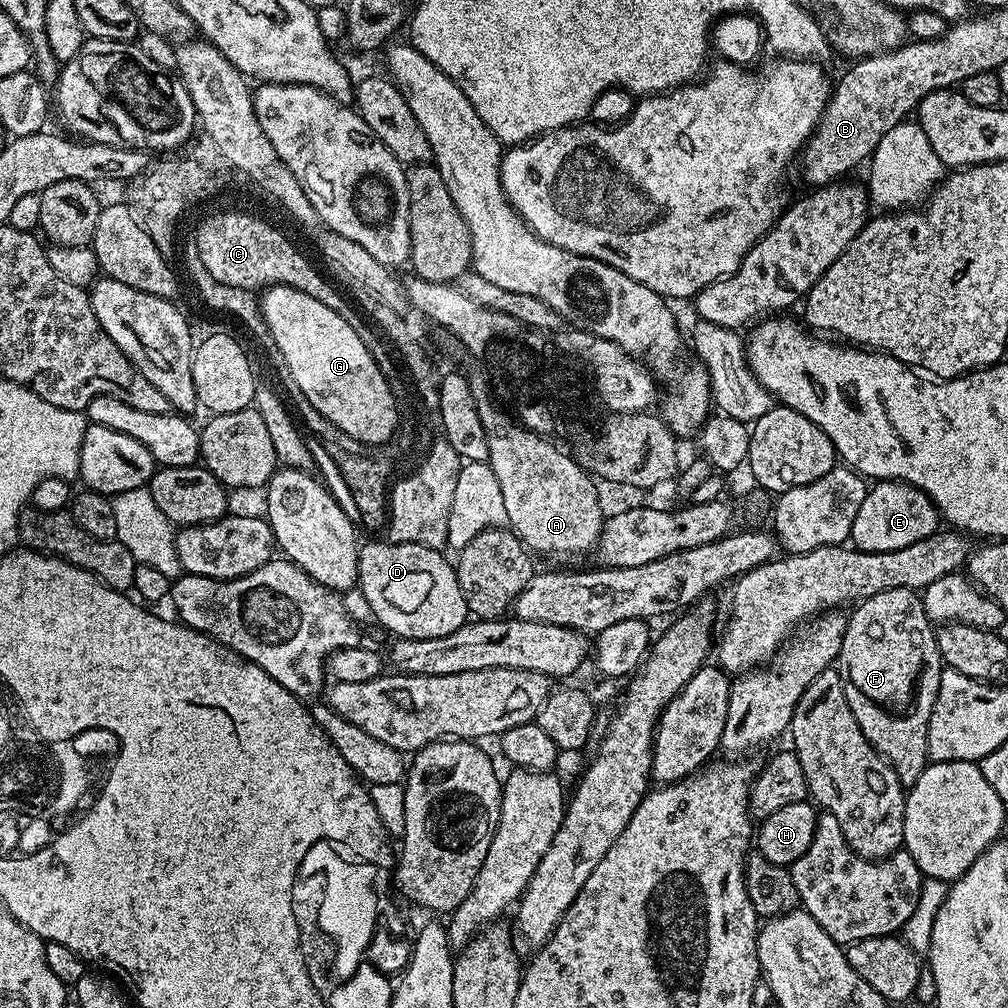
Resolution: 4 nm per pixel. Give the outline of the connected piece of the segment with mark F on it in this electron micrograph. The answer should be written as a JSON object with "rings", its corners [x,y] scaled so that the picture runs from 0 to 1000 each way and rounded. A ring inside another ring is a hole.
{"rings":[[[904,583],[875,585],[875,589],[860,591],[852,596],[845,605],[831,652],[831,666],[837,678],[839,696],[843,696],[843,704],[847,704],[847,712],[851,712],[851,720],[855,720],[855,728],[859,728],[873,749],[881,753],[894,778],[903,780],[911,776],[923,757],[923,708],[931,692],[931,681],[938,662],[931,645],[930,624],[919,609],[914,588]]]}

